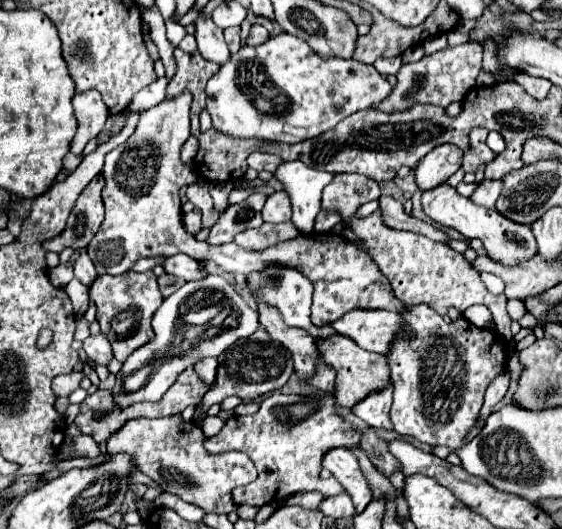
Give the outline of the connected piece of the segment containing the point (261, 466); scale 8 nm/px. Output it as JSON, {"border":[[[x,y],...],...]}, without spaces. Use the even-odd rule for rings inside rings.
{"border":[[[335,387],[329,391],[315,391],[315,395],[283,395],[283,393],[273,393],[269,395],[263,403],[261,409],[255,415],[247,415],[247,417],[233,417],[225,423],[225,427],[221,429],[219,435],[215,437],[207,437],[205,439],[205,449],[209,453],[225,453],[231,449],[237,451],[245,451],[247,455],[251,455],[259,477],[249,483],[247,487],[239,487],[233,493],[233,499],[237,505],[267,505],[271,501],[283,501],[295,493],[307,493],[307,491],[319,491],[323,495],[337,495],[343,491],[343,487],[335,481],[335,479],[323,479],[319,477],[321,473],[321,457],[335,449],[335,447],[355,447],[361,443],[361,433],[347,423],[335,409]]]}

